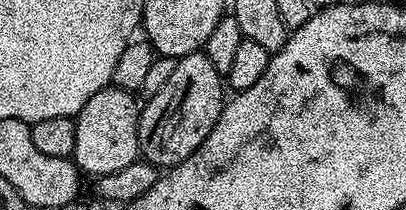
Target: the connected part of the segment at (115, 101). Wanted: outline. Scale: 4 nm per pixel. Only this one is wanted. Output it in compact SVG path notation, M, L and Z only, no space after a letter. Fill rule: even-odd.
M109 84L103 90L92 91L91 96L84 99L84 105L79 107L74 119L76 131L72 158L85 175L113 174L141 157L138 124L142 106L139 101L136 103L136 98L133 91L119 90Z

